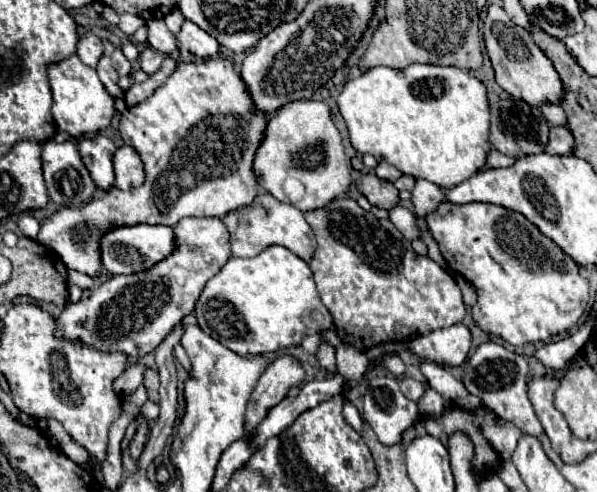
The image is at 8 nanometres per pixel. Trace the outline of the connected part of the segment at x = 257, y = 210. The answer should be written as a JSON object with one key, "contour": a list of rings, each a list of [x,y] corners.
{"contour":[[[258,195],[252,205],[240,207],[236,211],[230,211],[224,215],[224,225],[230,231],[230,243],[232,243],[232,255],[234,257],[256,257],[260,251],[264,251],[270,245],[282,245],[296,253],[306,263],[312,259],[316,249],[316,239],[312,227],[306,223],[300,209],[288,203],[280,203],[272,195]]]}

